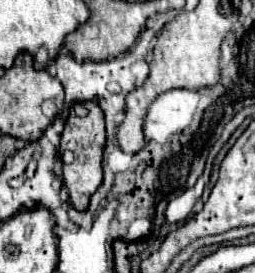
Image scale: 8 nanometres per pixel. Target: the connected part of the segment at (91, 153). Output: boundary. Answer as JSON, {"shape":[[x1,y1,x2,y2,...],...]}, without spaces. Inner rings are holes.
{"shape":[[83,103,89,109,87,117,77,117,75,111,71,111,63,135,61,135,61,145,59,151,73,151,75,161,71,165,63,165,63,185,69,193,69,201,77,211,87,211,91,195,97,191,97,187,103,181,103,169,101,169,101,159,103,159,103,149,105,149,105,121,103,121,103,111,97,107,97,103]]}

